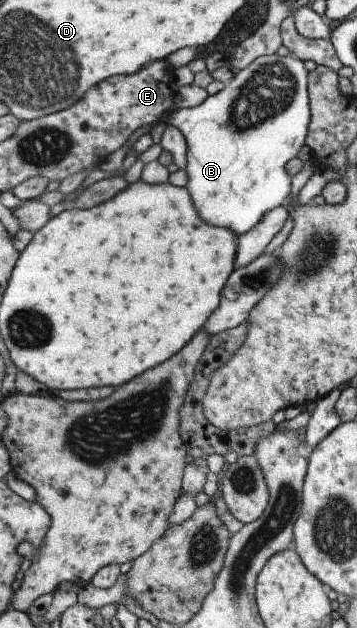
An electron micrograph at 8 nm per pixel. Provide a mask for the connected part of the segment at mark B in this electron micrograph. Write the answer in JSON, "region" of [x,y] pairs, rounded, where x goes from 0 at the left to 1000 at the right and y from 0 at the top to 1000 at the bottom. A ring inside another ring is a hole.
{"region":[[[776,86],[737,91],[725,89],[709,94],[692,107],[669,113],[653,113],[639,119],[639,126],[627,131],[625,142],[597,151],[583,151],[557,167],[532,172],[496,172],[473,183],[468,197],[493,202],[507,210],[507,215],[513,215],[521,228],[521,266],[515,271],[521,272],[524,288],[515,298],[532,311],[541,330],[574,355],[616,363],[636,363],[667,377],[675,373],[686,373],[689,368],[703,366],[709,360],[717,360],[725,355],[725,347],[734,347],[737,341],[807,320],[804,309],[810,307],[810,298],[815,298],[810,293],[810,283],[815,280],[804,279],[798,263],[815,252],[826,252],[826,245],[852,229],[860,201],[868,191],[857,137],[860,118],[863,113],[854,111],[849,99],[821,89],[779,89]]]}

